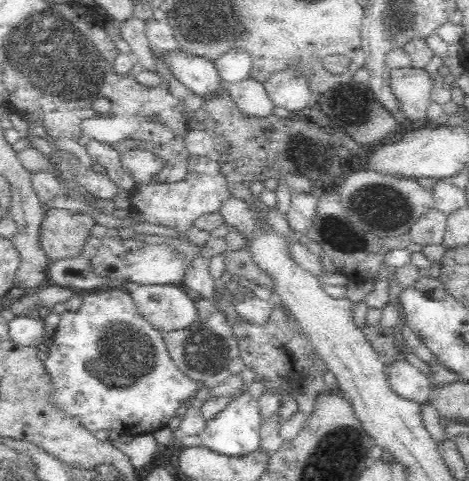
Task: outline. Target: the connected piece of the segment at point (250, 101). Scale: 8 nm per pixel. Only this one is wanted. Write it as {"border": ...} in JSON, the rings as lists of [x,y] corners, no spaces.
{"border":[[[249,77],[228,83],[227,88],[230,99],[245,116],[263,118],[272,114],[274,102],[257,79]]]}

